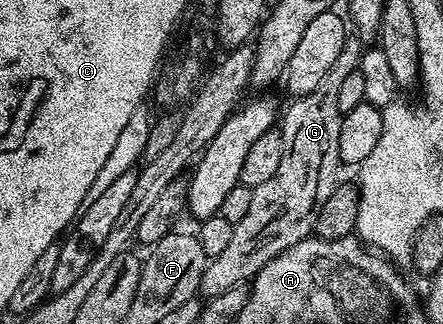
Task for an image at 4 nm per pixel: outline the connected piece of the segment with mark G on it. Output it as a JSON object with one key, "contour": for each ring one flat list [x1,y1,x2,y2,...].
{"contour":[[358,37,347,38,340,57,336,57,324,81,320,81,312,93,291,98,290,104,284,107,280,115,284,141,284,158,280,160,280,169,276,169,272,181,264,181,264,185,253,188,252,205,244,218,234,225,228,246,207,262,198,286,206,299,228,293,228,289,233,287,249,284,254,275,268,265,268,261,292,249,292,245,311,238,316,213,320,205,328,201,336,186,334,174,340,168,340,125,344,114,336,105,336,96,344,77,359,70,364,50,361,42,363,40]]}

